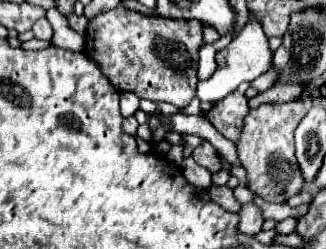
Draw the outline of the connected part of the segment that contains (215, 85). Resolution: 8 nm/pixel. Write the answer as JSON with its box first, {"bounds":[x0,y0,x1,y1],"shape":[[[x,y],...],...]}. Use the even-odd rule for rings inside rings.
{"bounds":[197,19,273,103],"shape":[[[249,19],[247,25],[243,27],[241,35],[237,33],[235,39],[231,41],[229,47],[221,49],[217,53],[217,71],[213,77],[209,77],[207,81],[201,81],[199,87],[197,87],[197,97],[199,101],[209,101],[209,103],[215,103],[217,99],[223,99],[225,95],[229,95],[231,91],[235,91],[241,83],[245,81],[253,81],[257,79],[259,75],[267,73],[269,67],[271,67],[271,57],[273,57],[273,51],[269,47],[269,41],[267,41],[267,35],[263,33],[261,25],[255,21],[255,19]]]}

